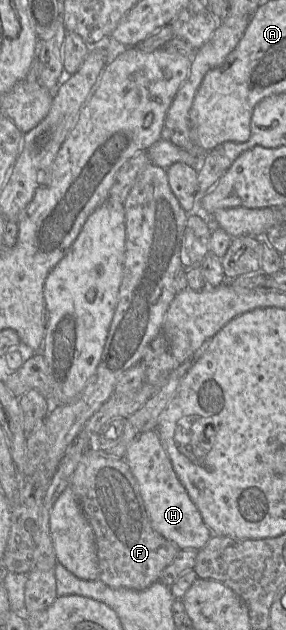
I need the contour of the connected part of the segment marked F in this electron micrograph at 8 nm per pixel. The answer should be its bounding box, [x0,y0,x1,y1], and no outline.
[70,448,181,591]

